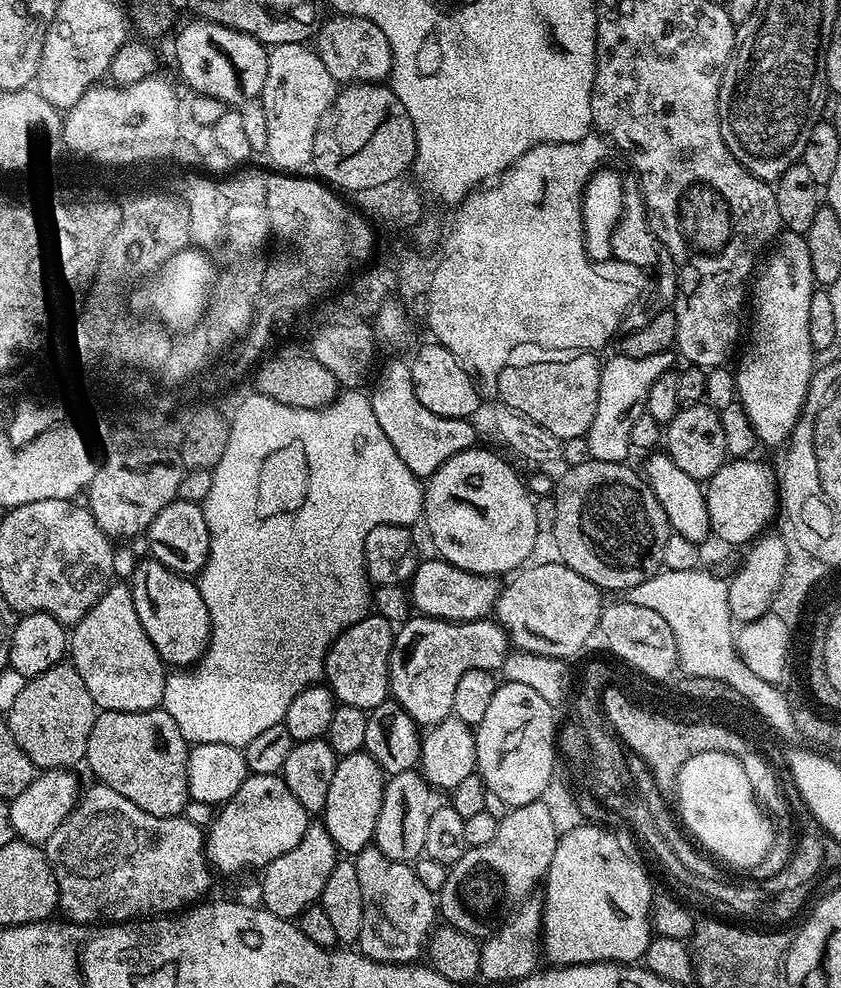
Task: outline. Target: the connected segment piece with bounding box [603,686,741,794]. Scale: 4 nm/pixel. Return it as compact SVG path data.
M611 686L604 689L603 710L605 717L609 720L610 726L614 728L620 740L626 744L634 752L635 755L644 760L646 766L653 774L653 780L657 787L664 794L671 793L676 787L676 779L682 770L682 766L686 766L686 762L690 762L690 758L694 758L694 754L706 754L707 752L738 752L741 749L740 740L732 733L724 731L722 728L709 727L708 724L699 724L699 727L681 727L681 724L669 723L668 720L659 718L659 716L651 716L646 712L637 711L628 704L628 700L619 694L619 687Z

